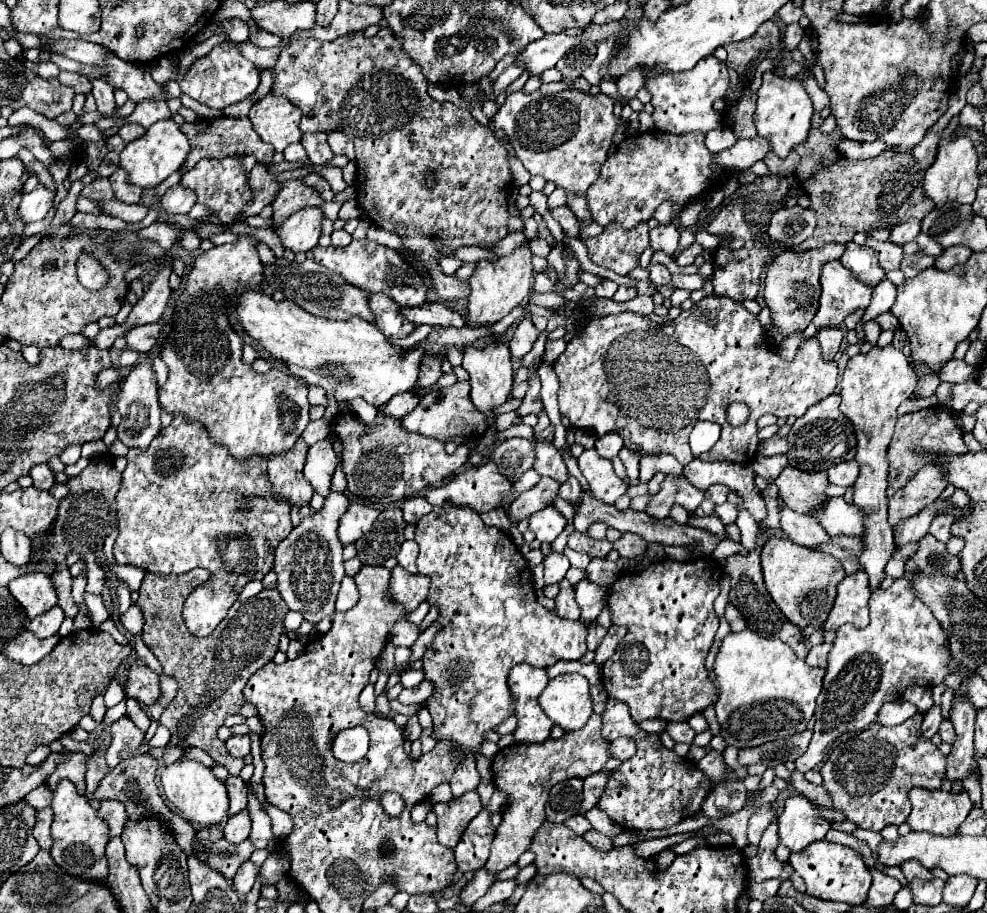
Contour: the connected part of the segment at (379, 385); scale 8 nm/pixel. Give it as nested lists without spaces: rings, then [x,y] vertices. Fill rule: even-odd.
[[[246,291],[238,297],[236,319],[272,359],[282,361],[288,371],[306,385],[318,385],[328,393],[334,393],[338,403],[350,403],[352,399],[362,397],[370,405],[380,407],[394,395],[410,391],[418,381],[418,365],[424,351],[414,349],[402,355],[398,347],[392,347],[390,341],[364,319],[322,319],[288,299],[276,303],[262,291]]]

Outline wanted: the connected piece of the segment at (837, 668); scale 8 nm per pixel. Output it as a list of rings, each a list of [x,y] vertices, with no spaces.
[[[906,577],[896,579],[888,589],[878,589],[870,597],[870,625],[864,629],[856,629],[850,625],[844,625],[838,629],[838,637],[834,641],[834,649],[828,655],[828,667],[824,675],[824,687],[820,691],[820,699],[816,701],[816,725],[814,735],[810,741],[808,751],[796,759],[796,769],[806,773],[820,765],[832,751],[832,743],[850,731],[864,731],[876,721],[876,715],[880,707],[888,701],[900,699],[904,689],[910,685],[924,685],[924,687],[936,687],[940,685],[948,675],[950,663],[950,647],[948,637],[944,635],[940,623],[928,611],[924,603],[914,595],[910,581]]]

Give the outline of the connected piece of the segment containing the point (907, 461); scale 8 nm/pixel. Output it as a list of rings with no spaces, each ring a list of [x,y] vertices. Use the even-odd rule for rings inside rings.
[[[928,407],[918,413],[910,413],[898,419],[896,423],[896,433],[892,437],[892,443],[888,447],[888,461],[890,461],[890,475],[888,475],[888,495],[898,491],[916,475],[920,467],[924,467],[924,459],[920,459],[914,449],[916,447],[926,447],[926,449],[936,449],[936,451],[948,451],[948,453],[968,453],[968,447],[962,441],[962,433],[956,427],[956,421],[950,411],[942,407]]]

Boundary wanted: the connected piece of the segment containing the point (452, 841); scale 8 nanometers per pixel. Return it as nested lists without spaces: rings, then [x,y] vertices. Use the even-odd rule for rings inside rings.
[[[468,791],[464,797],[448,803],[434,805],[438,817],[438,843],[444,847],[456,847],[468,823],[482,811],[482,803],[476,791]]]

